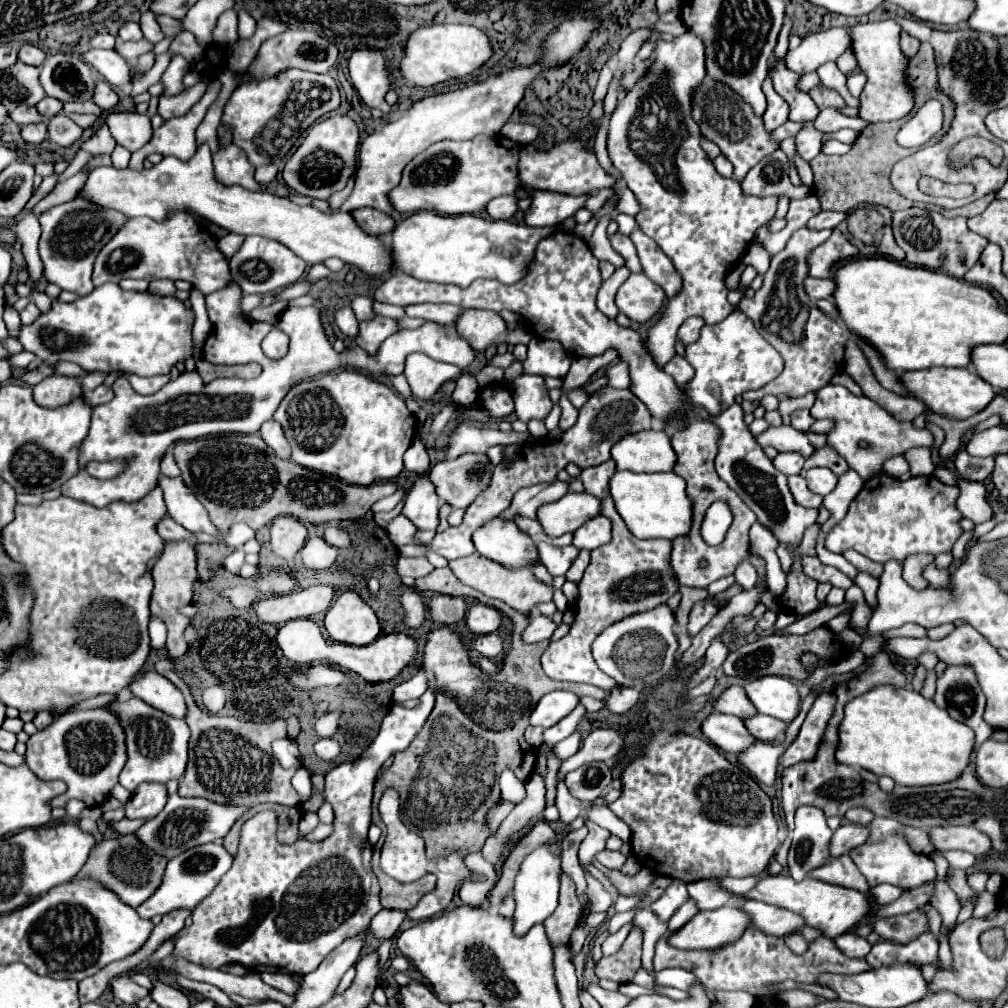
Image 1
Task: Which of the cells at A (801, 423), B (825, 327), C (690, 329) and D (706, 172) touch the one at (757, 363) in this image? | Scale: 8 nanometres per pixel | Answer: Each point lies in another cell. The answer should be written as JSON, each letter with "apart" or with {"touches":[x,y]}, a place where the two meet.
{"A":"apart","B":{"touches":[769,344]},"C":{"touches":[697,337]},"D":{"touches":[720,320]}}

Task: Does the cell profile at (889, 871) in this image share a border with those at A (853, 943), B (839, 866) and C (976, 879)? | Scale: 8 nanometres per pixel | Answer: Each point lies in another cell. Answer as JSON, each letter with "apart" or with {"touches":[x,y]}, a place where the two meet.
{"A":"apart","B":{"touches":[859,870]},"C":"apart"}

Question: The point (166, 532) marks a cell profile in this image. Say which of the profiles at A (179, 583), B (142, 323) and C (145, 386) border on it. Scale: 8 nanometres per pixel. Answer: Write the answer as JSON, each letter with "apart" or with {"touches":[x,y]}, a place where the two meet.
{"A":{"touches":[180,540]},"B":"apart","C":"apart"}

